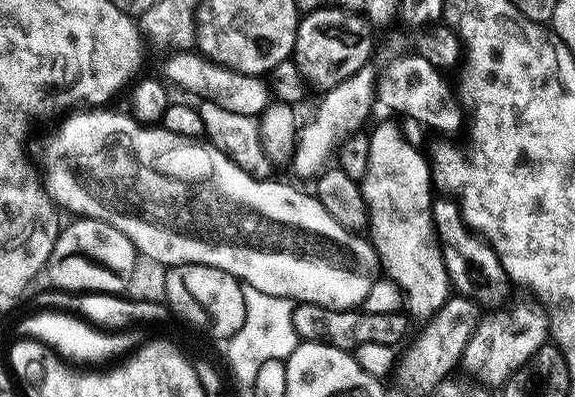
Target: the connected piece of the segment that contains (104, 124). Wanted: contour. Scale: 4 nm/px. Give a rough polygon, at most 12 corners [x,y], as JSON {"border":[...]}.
{"border":[[72,113],[49,197],[161,268],[351,310],[382,269],[316,193]]}

